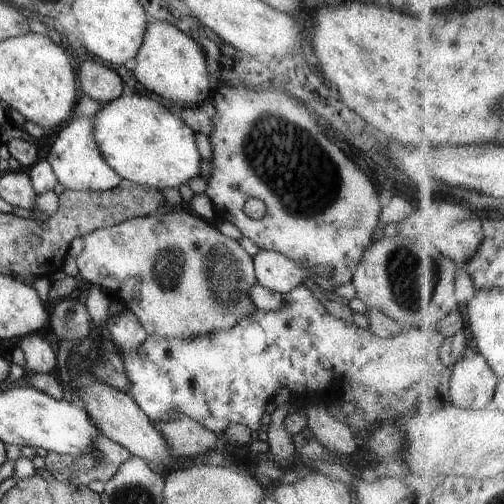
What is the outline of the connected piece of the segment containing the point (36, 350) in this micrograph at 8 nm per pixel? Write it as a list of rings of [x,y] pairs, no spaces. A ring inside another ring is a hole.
[[[29,333],[22,337],[17,346],[23,352],[24,370],[45,374],[56,372],[57,358],[45,336],[42,333]]]

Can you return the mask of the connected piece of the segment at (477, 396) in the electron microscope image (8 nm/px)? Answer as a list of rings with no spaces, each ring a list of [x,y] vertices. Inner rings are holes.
[[[465,356],[452,368],[452,404],[475,410],[489,407],[497,394],[499,379],[484,356]]]

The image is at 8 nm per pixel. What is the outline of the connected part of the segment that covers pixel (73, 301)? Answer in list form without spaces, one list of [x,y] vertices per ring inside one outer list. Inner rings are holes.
[[[62,298],[48,317],[49,330],[61,340],[81,342],[92,330],[89,328],[90,316],[78,298]]]

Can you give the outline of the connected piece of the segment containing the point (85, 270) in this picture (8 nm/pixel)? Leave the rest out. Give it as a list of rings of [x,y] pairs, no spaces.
[[[170,208],[167,214],[149,214],[149,216],[133,217],[123,222],[114,224],[110,227],[103,227],[92,230],[81,237],[83,240],[83,250],[74,258],[77,264],[79,281],[89,283],[90,285],[99,285],[113,292],[113,298],[119,301],[123,308],[135,314],[135,318],[141,322],[143,330],[147,332],[148,336],[159,336],[163,338],[191,338],[191,336],[205,336],[209,332],[219,332],[219,330],[227,330],[231,328],[239,318],[245,318],[253,312],[257,312],[258,308],[253,306],[251,298],[249,298],[249,288],[257,284],[254,268],[252,264],[252,257],[241,248],[238,241],[223,236],[215,223],[199,219],[191,216],[187,212],[183,212],[179,208]]]

